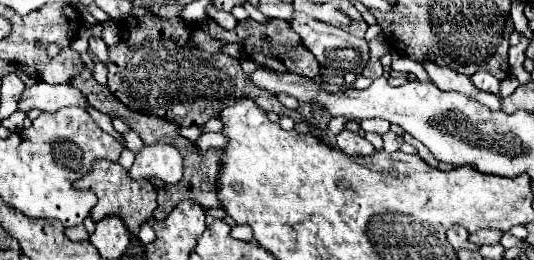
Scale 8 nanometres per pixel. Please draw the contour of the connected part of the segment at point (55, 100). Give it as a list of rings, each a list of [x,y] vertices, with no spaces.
[[[42,80],[26,88],[18,102],[18,110],[22,112],[28,112],[30,108],[38,108],[42,112],[58,112],[60,108],[66,108],[66,106],[78,106],[88,110],[90,102],[78,88],[70,84],[50,86]]]

